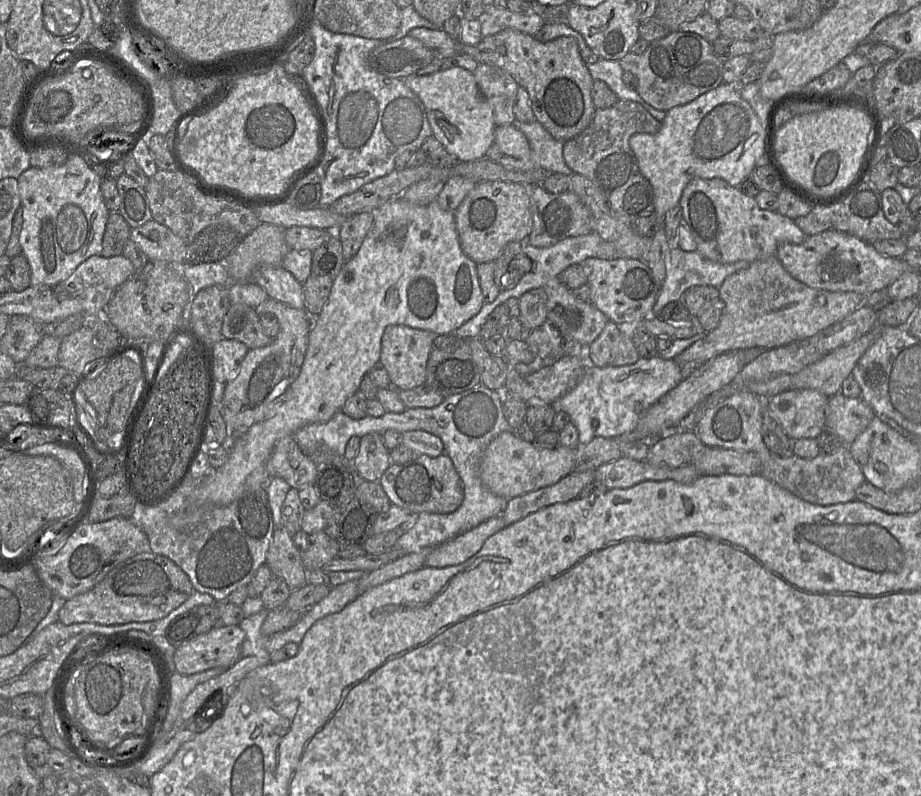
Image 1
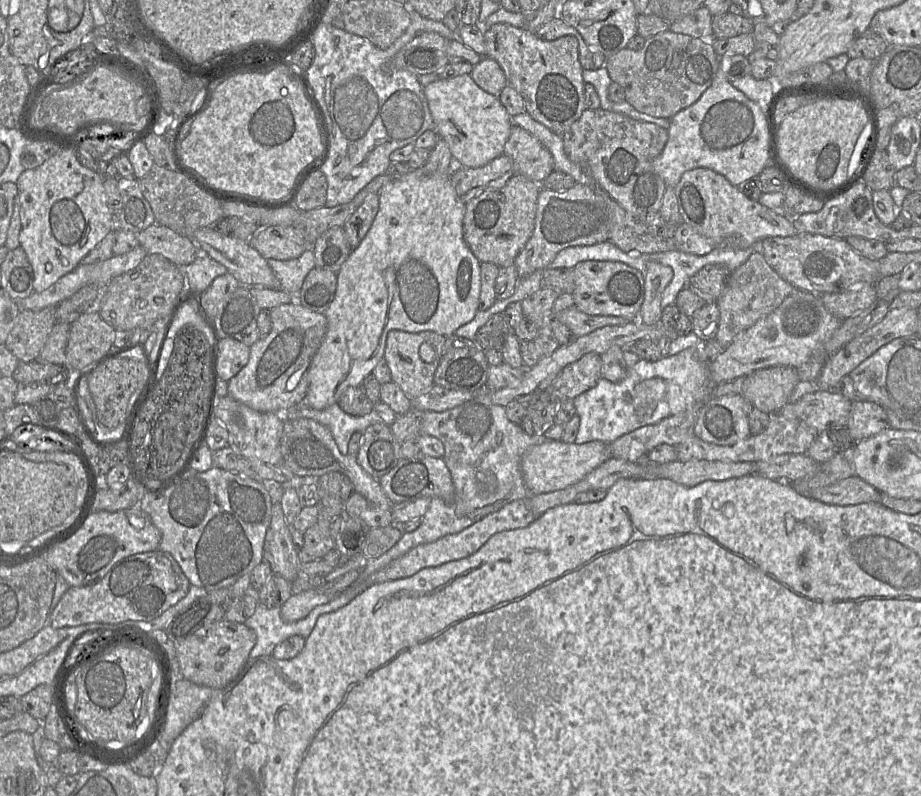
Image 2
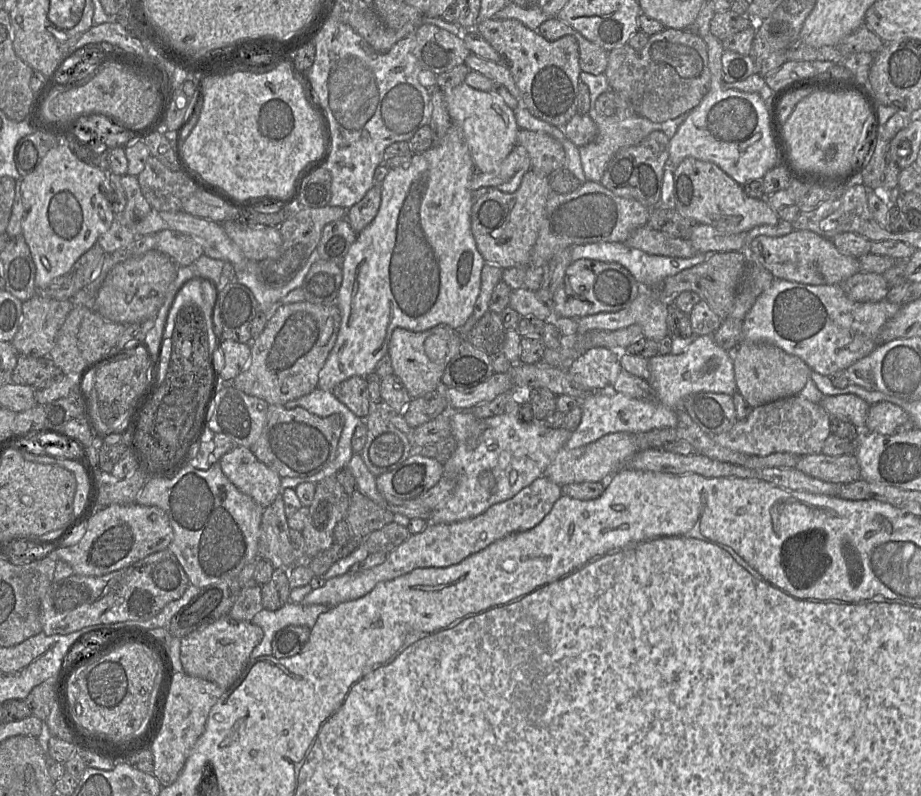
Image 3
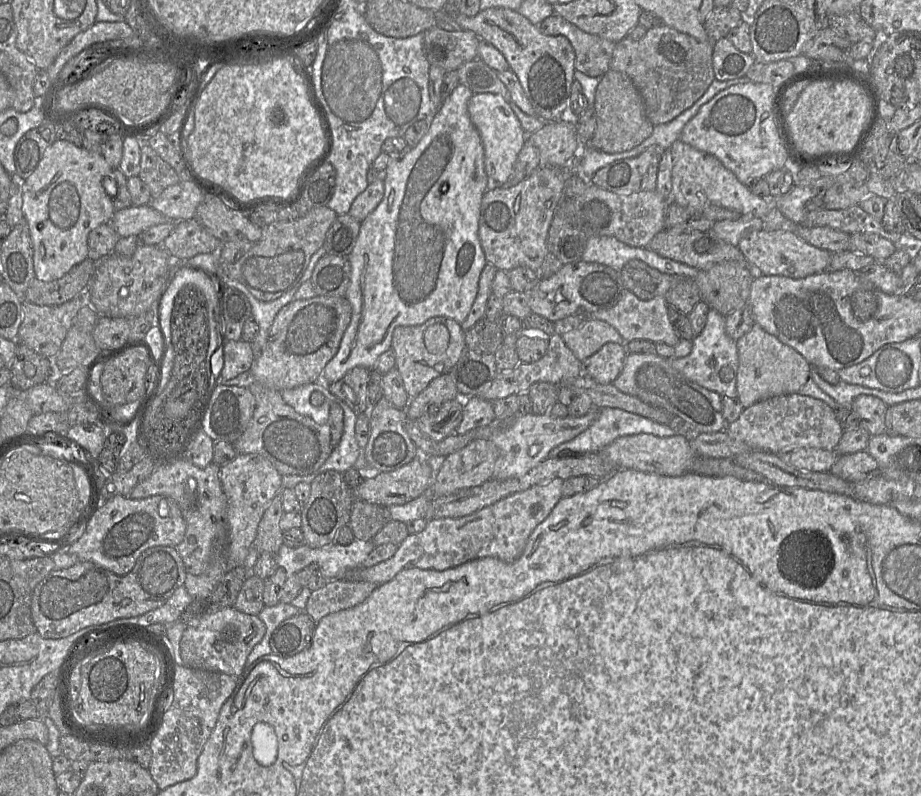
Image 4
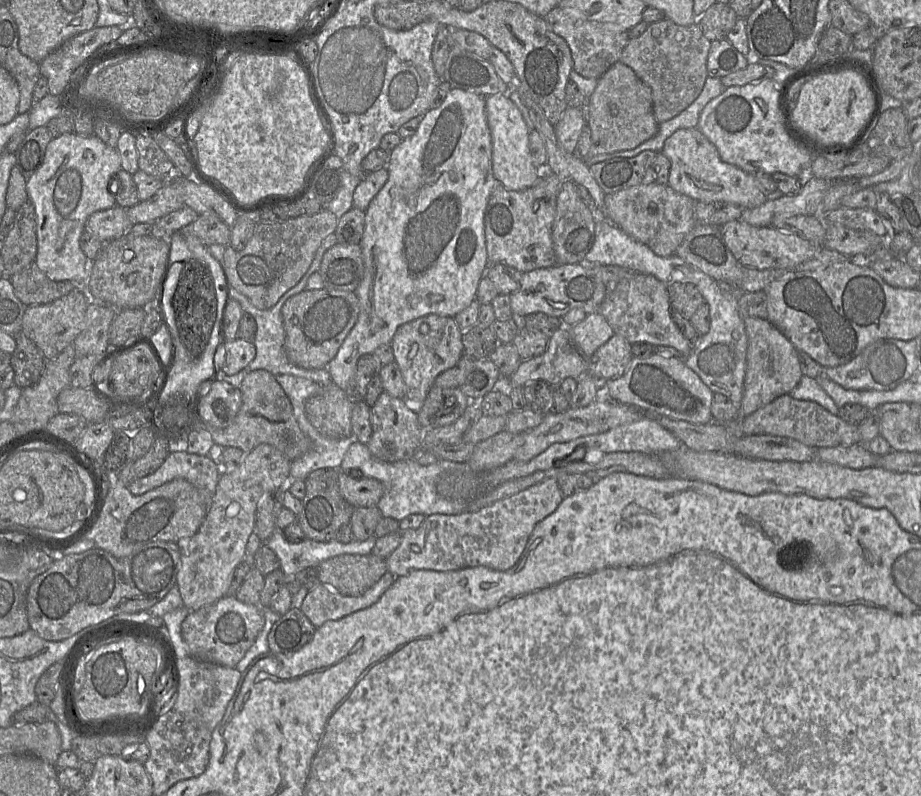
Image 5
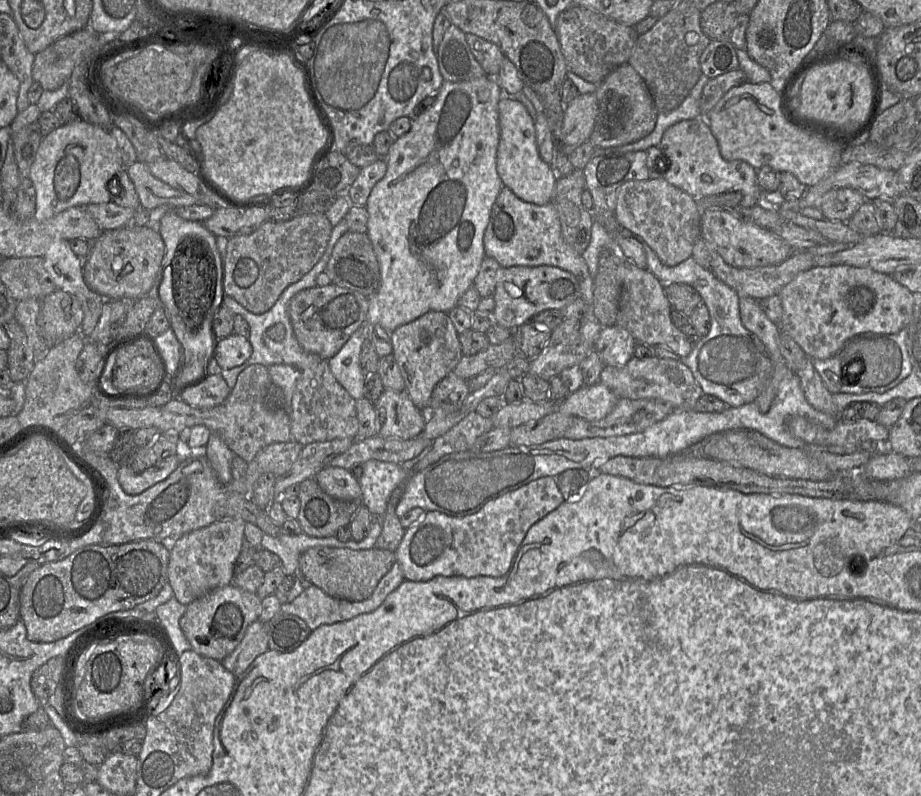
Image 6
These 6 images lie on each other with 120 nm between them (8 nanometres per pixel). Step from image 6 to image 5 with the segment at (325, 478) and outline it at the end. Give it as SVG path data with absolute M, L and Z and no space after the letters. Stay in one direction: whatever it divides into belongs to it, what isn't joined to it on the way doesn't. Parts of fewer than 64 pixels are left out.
M340 471L339 489L344 499L353 507L374 507L383 496L382 483L374 478L353 479Z

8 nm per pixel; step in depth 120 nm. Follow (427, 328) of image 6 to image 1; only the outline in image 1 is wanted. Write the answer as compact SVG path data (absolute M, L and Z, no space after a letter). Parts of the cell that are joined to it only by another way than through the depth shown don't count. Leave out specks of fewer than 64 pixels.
M389 325L381 340L380 362L386 368L391 385L396 390L410 390L426 383L426 367L436 335L427 330L405 325Z

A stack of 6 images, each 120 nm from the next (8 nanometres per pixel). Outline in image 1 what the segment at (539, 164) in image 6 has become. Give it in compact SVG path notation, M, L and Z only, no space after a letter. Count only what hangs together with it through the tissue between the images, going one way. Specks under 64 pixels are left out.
M453 67L429 75L411 74L400 79L422 101L432 135L451 156L461 162L486 157L494 141L496 124L491 106L480 91L473 73Z

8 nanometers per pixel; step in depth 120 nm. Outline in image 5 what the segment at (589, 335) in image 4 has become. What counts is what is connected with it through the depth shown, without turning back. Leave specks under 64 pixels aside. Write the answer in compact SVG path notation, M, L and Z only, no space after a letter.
M588 311L585 318L568 331L573 345L585 358L590 357L615 334L597 311Z

